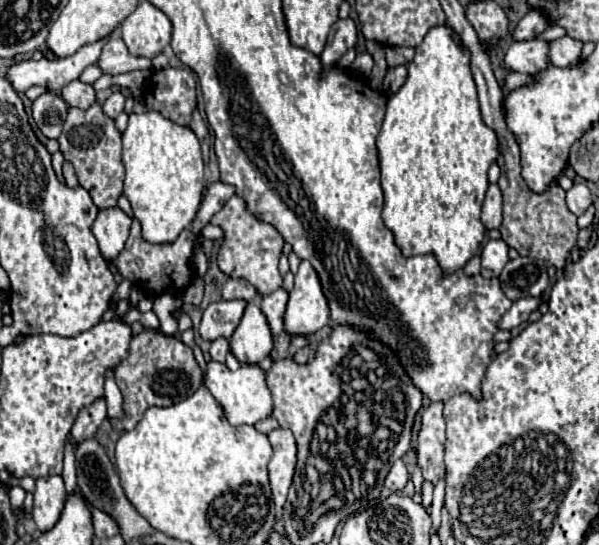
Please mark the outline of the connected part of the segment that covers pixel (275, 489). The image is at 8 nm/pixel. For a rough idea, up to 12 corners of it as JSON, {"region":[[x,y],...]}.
{"region":[[282,427],[270,431],[272,497],[282,513],[296,469],[296,441]]}

